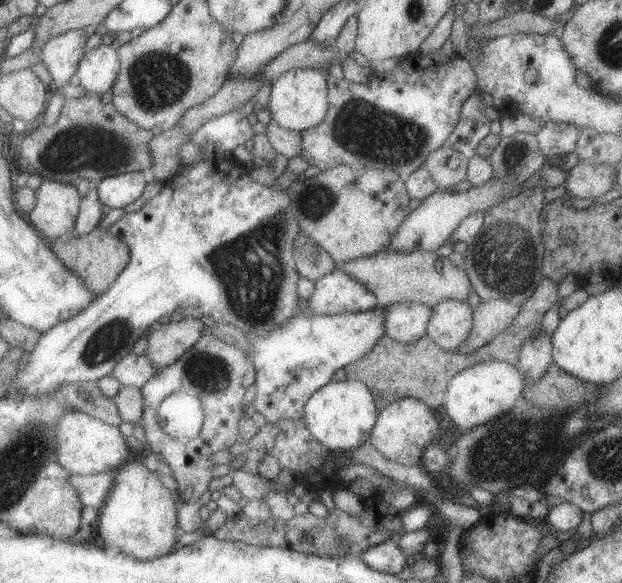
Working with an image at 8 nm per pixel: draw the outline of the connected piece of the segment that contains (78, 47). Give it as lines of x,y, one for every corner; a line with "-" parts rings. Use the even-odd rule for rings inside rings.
84,29
62,33
44,43
41,61
48,69
54,86
63,88
76,82
78,67
94,43
95,37
89,38

